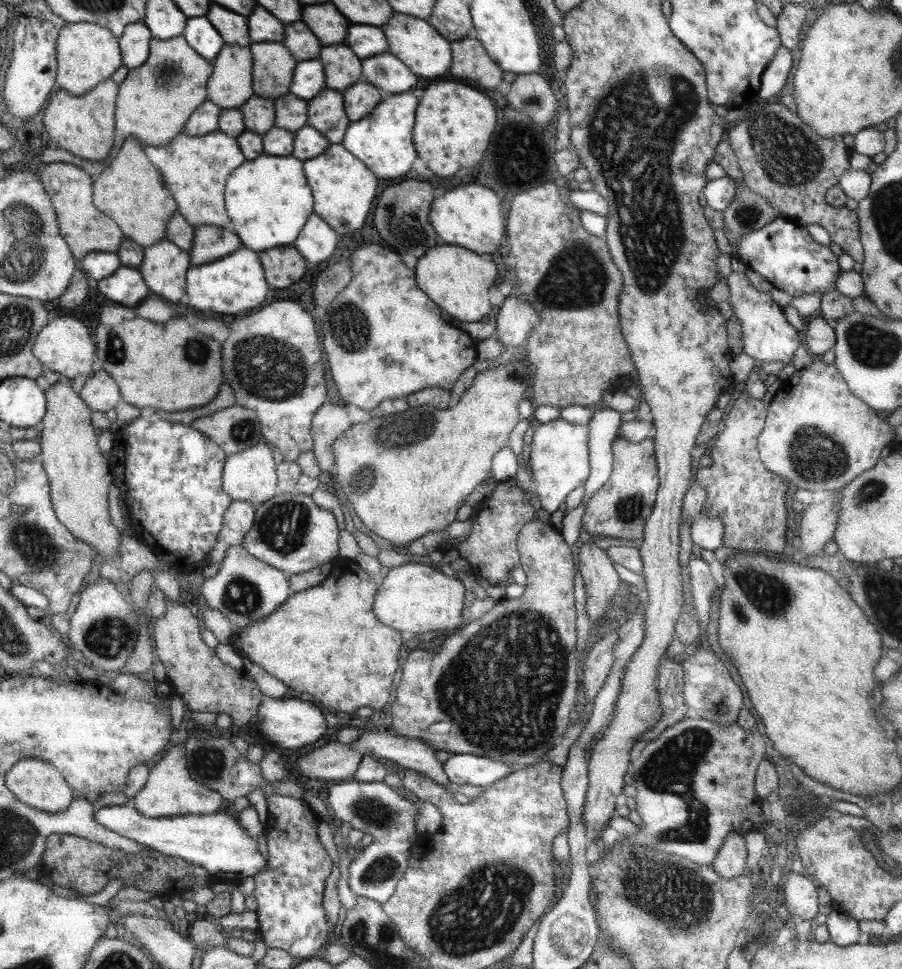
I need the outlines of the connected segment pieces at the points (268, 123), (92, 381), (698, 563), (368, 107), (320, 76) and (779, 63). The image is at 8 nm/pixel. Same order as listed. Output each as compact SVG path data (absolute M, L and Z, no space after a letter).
M254 94L237 110L243 114L244 124L251 132L262 135L275 126L275 104L271 99Z
M103 368L93 374L79 392L93 411L113 410L121 398L117 381Z
M690 555L688 574L690 576L691 597L695 605L697 619L700 622L699 629L703 630L708 619L710 602L717 592L715 581L709 574L707 563L700 556Z
M363 79L343 91L345 113L352 122L368 116L384 97L380 89Z
M318 59L302 60L296 63L293 71L292 86L289 93L308 101L327 88L324 65Z
M782 45L777 46L773 58L761 73L757 100L777 98L781 87L785 84L785 78L789 76L789 70L791 70L791 52Z

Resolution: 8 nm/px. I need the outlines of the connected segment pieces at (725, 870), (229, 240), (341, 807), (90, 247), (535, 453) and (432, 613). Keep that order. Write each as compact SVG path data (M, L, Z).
M730 832L712 860L712 868L725 880L739 876L746 866L746 846L741 834Z
M199 225L194 227L194 239L188 250L191 258L191 266L207 264L217 258L223 258L231 252L241 248L239 238L233 232L227 232L223 228Z
M343 780L333 782L327 789L327 802L332 814L347 822L353 830L369 834L372 841L360 852L352 851L353 859L348 864L349 888L357 897L370 898L382 905L394 891L396 882L405 874L412 842L418 838L415 819L418 813L416 802L407 802L382 780L357 782Z
M64 162L36 165L33 170L40 176L45 192L53 199L58 219L61 221L61 232L79 263L93 252L121 251L125 236L113 217L107 216L96 207L94 181L91 180L91 175L71 163Z
M558 419L535 425L532 441L529 445L529 470L533 491L541 504L541 508L551 515L562 509L567 494L584 485L588 479L591 466L588 460L589 427L579 423L570 423Z
M405 563L390 568L373 602L372 612L381 624L410 632L412 636L444 630L444 634L459 624L459 612L463 606L463 586L457 578L447 578L437 570L420 563Z

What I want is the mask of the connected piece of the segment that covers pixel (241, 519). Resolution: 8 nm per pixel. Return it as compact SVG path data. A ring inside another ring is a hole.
M232 501L231 506L224 513L223 527L221 528L221 540L217 540L217 548L209 552L209 558L215 562L221 562L225 556L225 550L229 546L241 545L245 534L252 528L254 520L254 505L245 501Z

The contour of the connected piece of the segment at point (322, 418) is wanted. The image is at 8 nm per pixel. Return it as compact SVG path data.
M322 404L311 422L312 452L315 455L317 466L326 477L334 464L331 446L336 438L352 424L352 419L347 415L345 406L336 404Z

